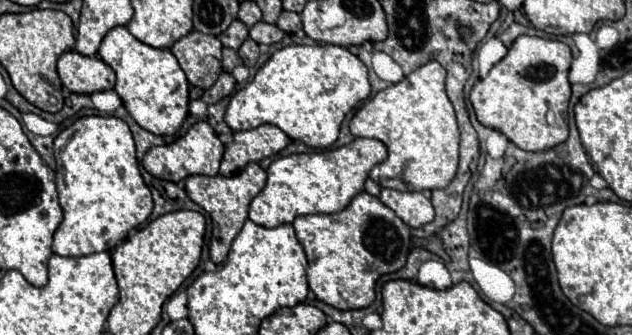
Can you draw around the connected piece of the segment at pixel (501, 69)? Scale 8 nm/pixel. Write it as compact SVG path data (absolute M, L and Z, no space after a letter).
M529 35L517 37L509 47L509 53L471 89L469 99L477 121L501 131L523 151L541 153L563 143L569 137L567 109L571 83L567 77L571 61L571 49L561 41Z

